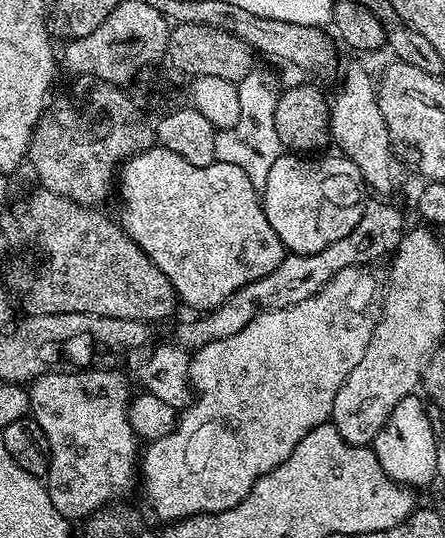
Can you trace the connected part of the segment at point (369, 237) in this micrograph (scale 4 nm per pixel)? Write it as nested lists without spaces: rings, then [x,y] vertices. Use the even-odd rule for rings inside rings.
[[[373,200],[361,213],[359,224],[343,236],[343,240],[335,240],[323,252],[314,254],[286,253],[285,259],[275,268],[275,272],[267,272],[259,280],[239,288],[236,292],[225,298],[223,304],[219,304],[211,311],[193,316],[190,322],[181,322],[177,326],[176,345],[196,352],[201,347],[211,344],[215,340],[223,340],[227,336],[235,336],[262,310],[282,310],[288,306],[299,304],[311,296],[315,296],[324,288],[339,272],[343,272],[352,266],[368,267],[369,262],[377,262],[380,258],[388,259],[396,251],[401,242],[401,235],[407,229],[405,218],[397,206],[392,206],[389,200]],[[377,201],[377,202],[373,202]]]

